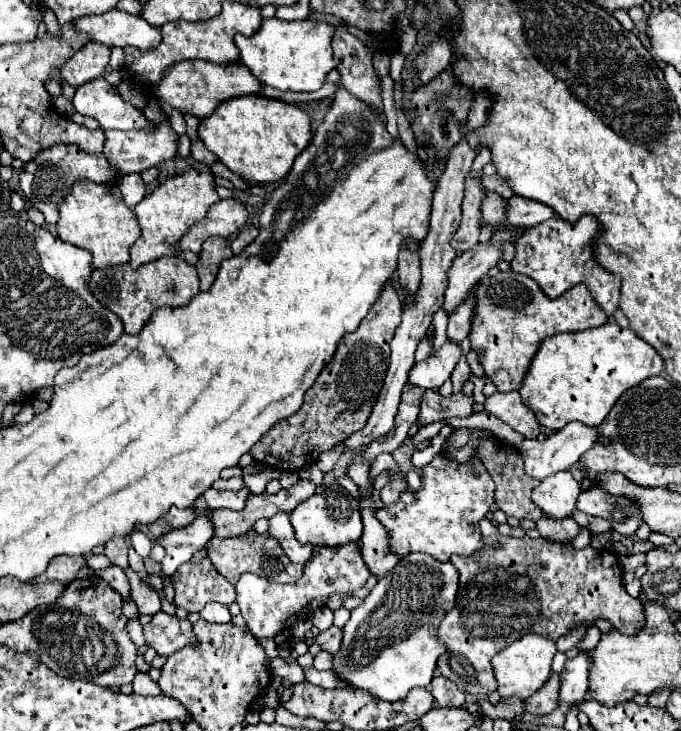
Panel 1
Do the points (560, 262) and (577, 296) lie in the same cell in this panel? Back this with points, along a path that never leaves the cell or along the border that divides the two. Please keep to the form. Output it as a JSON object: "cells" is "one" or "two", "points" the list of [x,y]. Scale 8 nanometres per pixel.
{"cells":"two","points":[[545,293],[550,299],[557,299],[567,290],[572,289],[572,287],[584,284],[588,286],[592,297],[594,297],[596,303],[602,309]]}

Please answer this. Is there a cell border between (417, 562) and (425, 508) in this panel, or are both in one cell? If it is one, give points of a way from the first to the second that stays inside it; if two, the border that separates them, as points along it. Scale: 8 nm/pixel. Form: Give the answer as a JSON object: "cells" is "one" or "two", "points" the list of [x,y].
{"cells":"two","points":[[401,556],[406,556],[413,552],[422,552],[432,555],[438,561],[450,562]]}

